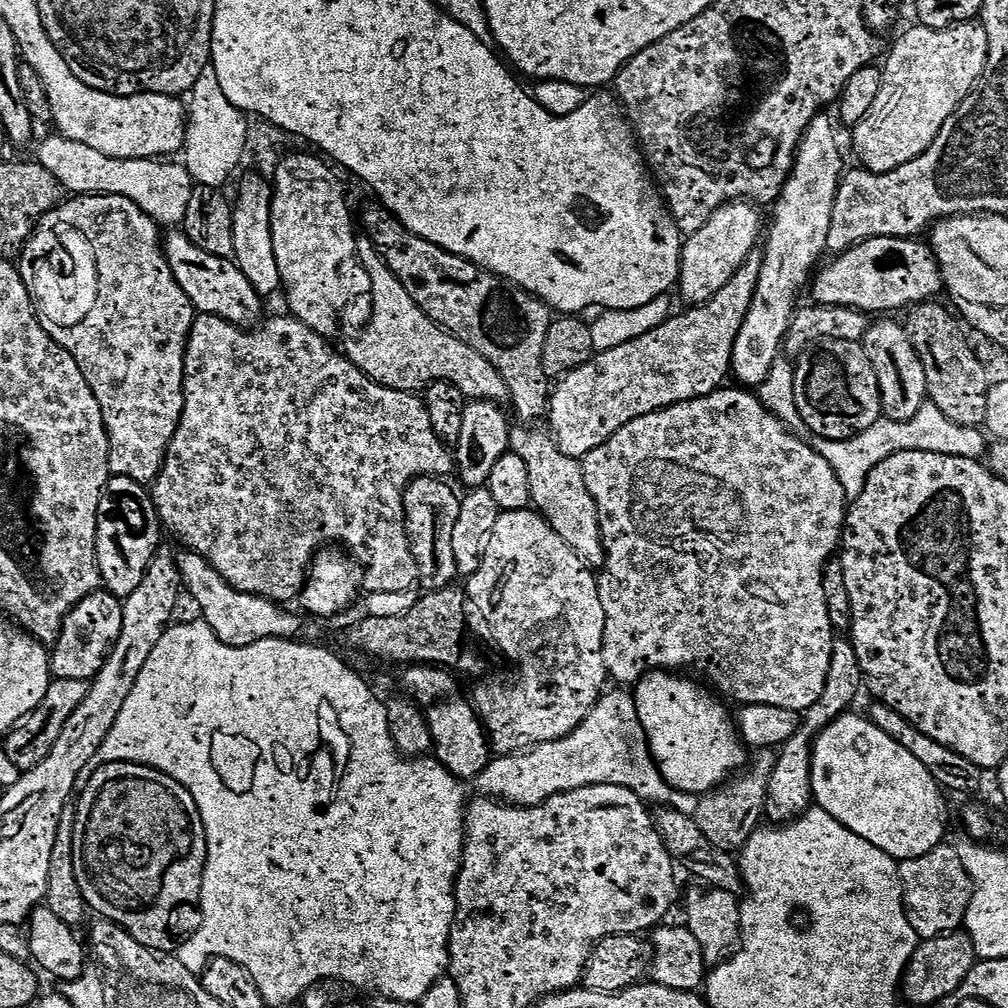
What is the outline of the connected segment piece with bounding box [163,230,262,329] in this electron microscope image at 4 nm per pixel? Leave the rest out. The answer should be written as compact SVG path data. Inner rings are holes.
M183 230L169 231L167 236L163 245L166 258L170 262L170 270L178 282L178 286L182 286L186 298L190 298L192 307L196 309L197 313L217 316L240 328L251 329L261 323L262 297L255 292L254 286L246 280L246 275L231 259L206 254L206 250L202 250L198 246L194 246L194 242L190 242L190 238Z

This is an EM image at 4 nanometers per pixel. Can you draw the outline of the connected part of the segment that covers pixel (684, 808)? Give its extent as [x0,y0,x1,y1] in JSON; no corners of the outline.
[474,690,700,817]

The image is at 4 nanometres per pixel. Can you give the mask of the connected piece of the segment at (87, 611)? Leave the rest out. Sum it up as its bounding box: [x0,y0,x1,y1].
[50,590,123,682]

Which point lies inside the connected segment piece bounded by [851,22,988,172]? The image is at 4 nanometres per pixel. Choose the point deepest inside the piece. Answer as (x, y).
(930, 72)

